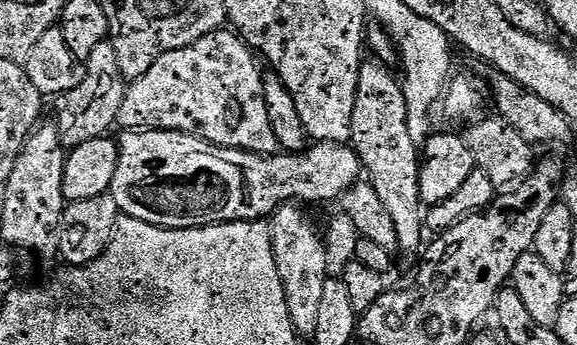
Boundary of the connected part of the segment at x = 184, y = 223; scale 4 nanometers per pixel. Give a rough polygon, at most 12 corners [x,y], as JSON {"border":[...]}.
{"border":[[188,133],[118,135],[120,214],[240,220],[234,156]]}

